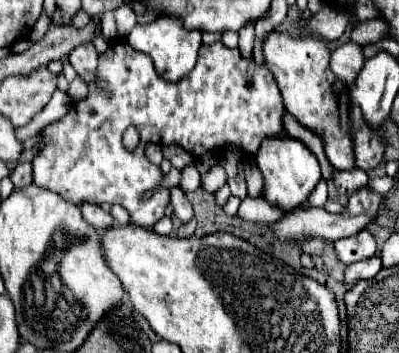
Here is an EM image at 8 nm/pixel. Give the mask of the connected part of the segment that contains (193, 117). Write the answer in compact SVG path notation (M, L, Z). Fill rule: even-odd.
M114 41L110 43L108 51L100 55L98 81L88 87L90 93L86 99L74 103L74 107L70 107L70 111L60 121L50 123L44 129L48 143L42 147L40 155L32 161L32 181L34 185L54 191L66 201L72 201L74 205L118 203L130 213L132 223L140 227L152 227L158 219L164 217L164 209L168 205L168 197L164 197L160 181L156 181L156 167L154 165L142 167L146 159L144 147L148 143L158 145L178 143L194 157L194 161L210 153L220 157L220 153L226 149L240 149L242 157L250 159L256 157L264 139L284 135L286 109L276 79L272 77L272 71L266 65L256 63L254 59L242 57L240 49L228 49L220 41L212 45L202 45L196 67L178 83L162 81L148 55L134 51L126 41ZM128 125L134 125L140 133L140 145L134 151L128 151L122 145L122 133L126 131ZM150 189L154 189L154 195L146 199L144 193Z

